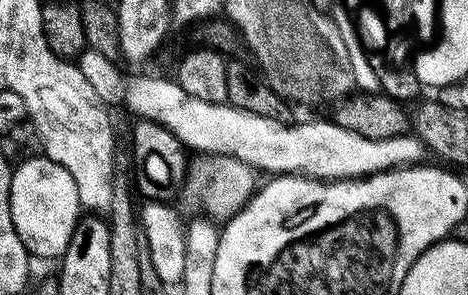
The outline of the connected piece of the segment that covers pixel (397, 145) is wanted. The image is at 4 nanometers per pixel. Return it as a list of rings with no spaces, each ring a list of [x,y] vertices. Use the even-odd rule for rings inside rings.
[[[89,48],[80,53],[76,63],[81,73],[84,74],[85,80],[93,87],[93,92],[99,96],[103,104],[111,107],[124,104],[125,108],[135,115],[135,119],[154,121],[154,123],[167,128],[177,139],[179,145],[184,148],[186,146],[194,149],[192,150],[194,152],[207,155],[232,156],[249,164],[255,170],[262,168],[264,171],[270,172],[266,174],[301,174],[325,180],[361,179],[376,172],[405,165],[417,165],[425,159],[423,158],[424,154],[426,155],[425,145],[412,134],[386,139],[368,139],[328,118],[292,126],[293,124],[282,120],[264,118],[262,115],[242,111],[232,107],[228,102],[216,104],[200,101],[186,94],[172,78],[168,80],[156,76],[122,76],[118,70],[119,67],[114,62]]]

